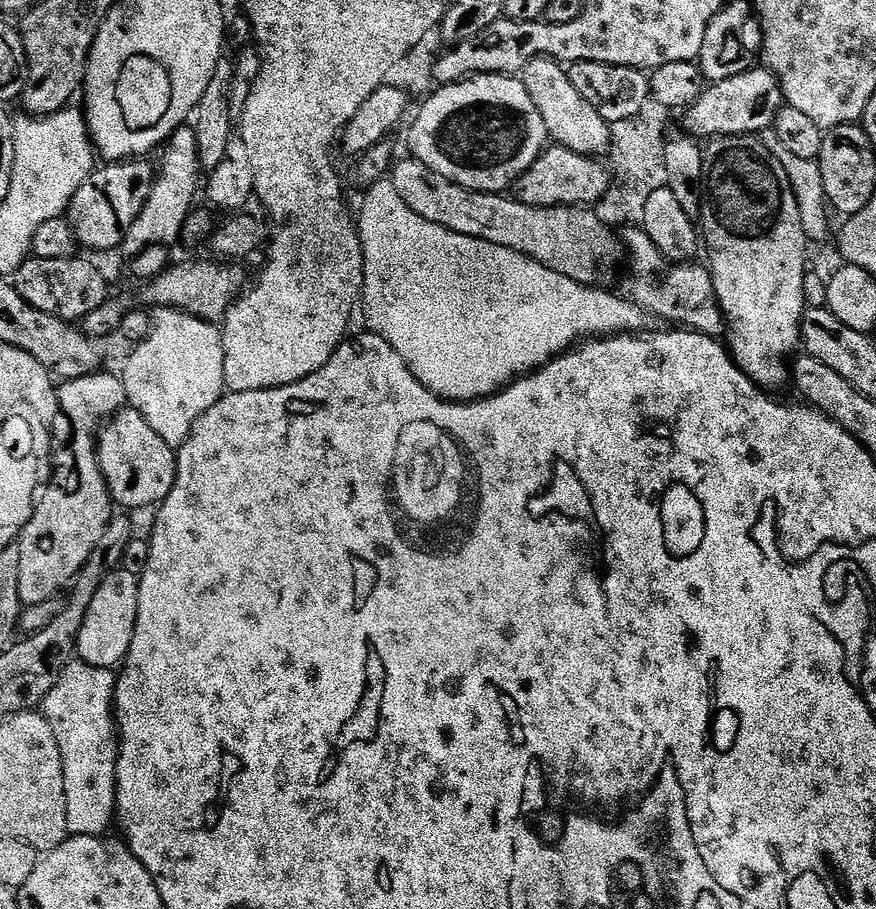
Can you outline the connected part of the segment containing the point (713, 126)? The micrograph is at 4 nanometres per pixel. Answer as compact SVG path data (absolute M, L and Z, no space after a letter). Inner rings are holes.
M756 66L749 72L740 70L735 76L709 83L709 88L705 87L687 109L688 128L693 133L688 132L696 138L763 133L763 128L770 127L772 119L781 115L785 103L779 77L773 71L764 76L767 70L767 67Z

